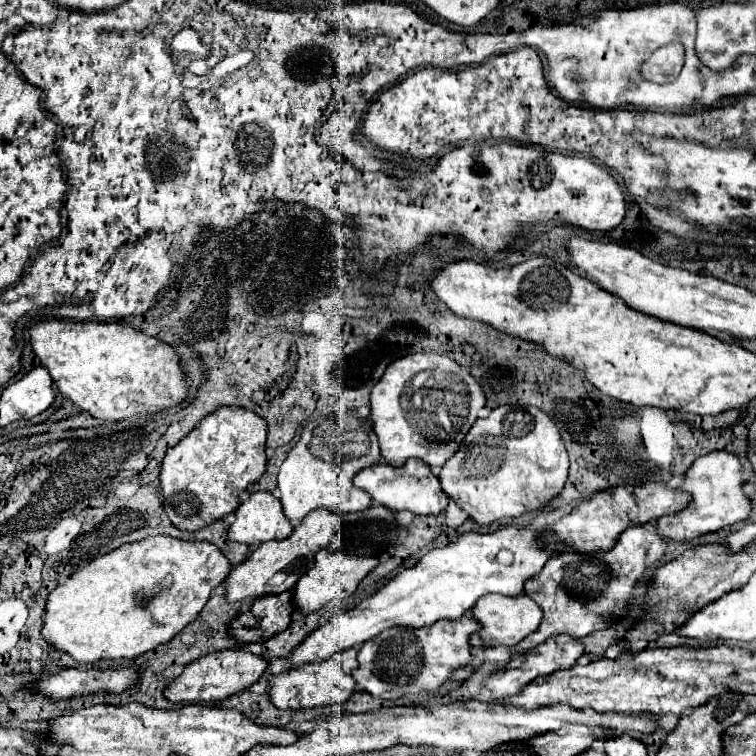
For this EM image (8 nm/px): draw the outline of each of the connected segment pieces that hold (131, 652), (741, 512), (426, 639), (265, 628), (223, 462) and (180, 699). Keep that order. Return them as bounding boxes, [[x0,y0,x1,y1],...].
[[42,535,228,663],[654,451,750,541],[352,615,480,699],[230,591,294,643],[162,407,266,531],[164,649,268,703]]

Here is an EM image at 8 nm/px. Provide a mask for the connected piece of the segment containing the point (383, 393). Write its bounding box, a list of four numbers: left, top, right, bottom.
[370,353,486,467]

